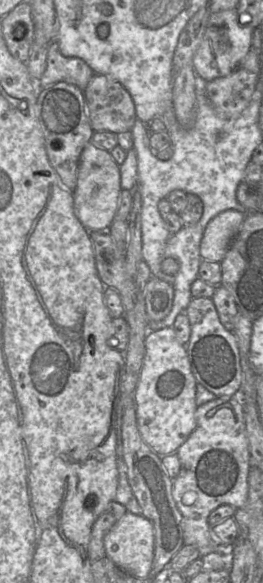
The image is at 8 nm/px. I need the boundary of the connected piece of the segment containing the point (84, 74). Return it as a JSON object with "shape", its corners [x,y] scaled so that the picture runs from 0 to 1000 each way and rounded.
{"shape":[[[205,69],[183,79],[171,123],[141,142],[148,149],[255,141],[316,154],[361,127],[312,101],[240,96]]]}

